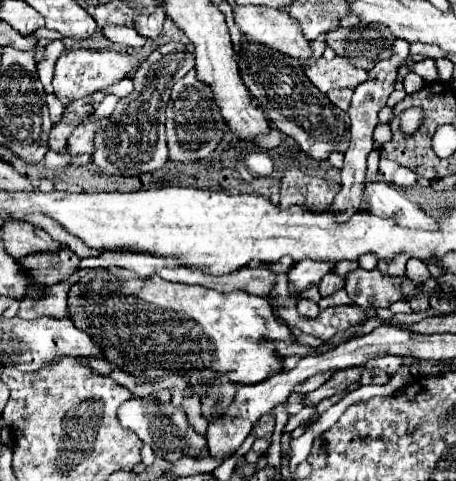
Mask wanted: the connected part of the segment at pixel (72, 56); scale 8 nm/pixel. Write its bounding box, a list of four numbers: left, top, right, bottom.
[54,48,140,102]

